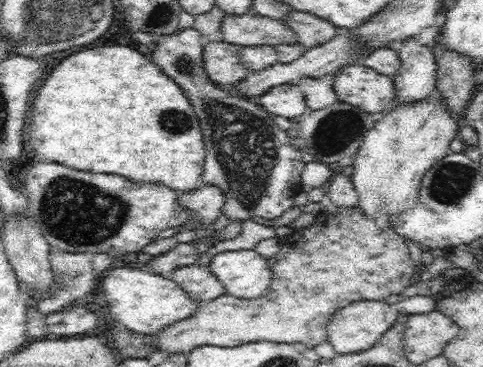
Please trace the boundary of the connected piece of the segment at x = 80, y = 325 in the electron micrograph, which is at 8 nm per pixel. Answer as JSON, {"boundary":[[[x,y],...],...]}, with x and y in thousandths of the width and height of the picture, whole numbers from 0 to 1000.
{"boundary":[[[161,831],[141,847],[93,856],[93,875],[101,896],[101,916],[143,921],[161,910],[186,907],[203,880],[203,858],[195,847],[182,847],[178,831]]]}

